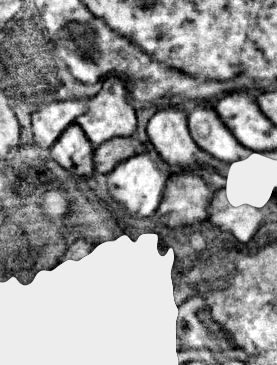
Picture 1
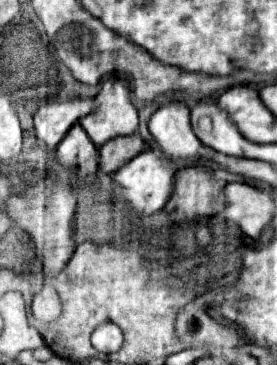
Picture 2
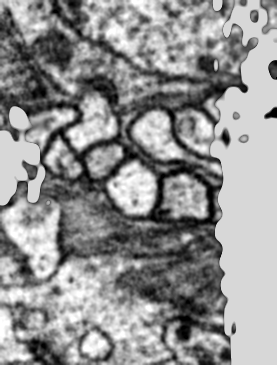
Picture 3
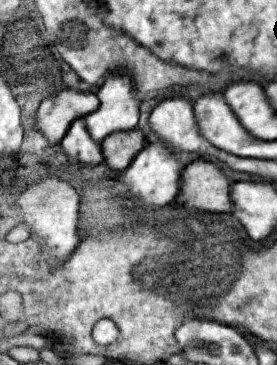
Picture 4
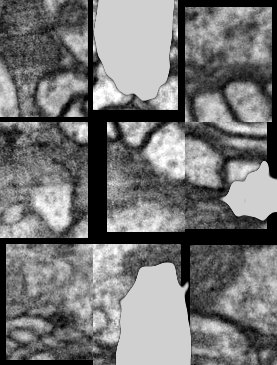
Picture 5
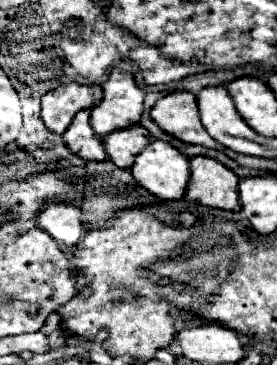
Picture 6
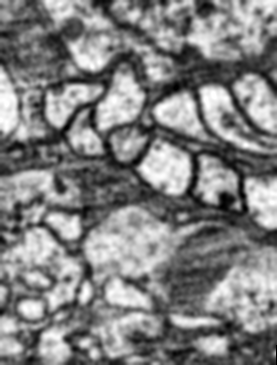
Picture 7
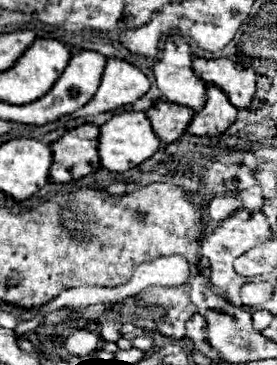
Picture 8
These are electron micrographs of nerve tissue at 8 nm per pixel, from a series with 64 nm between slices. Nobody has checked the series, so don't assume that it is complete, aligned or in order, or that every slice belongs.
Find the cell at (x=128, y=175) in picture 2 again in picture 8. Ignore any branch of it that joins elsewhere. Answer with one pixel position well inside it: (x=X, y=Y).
(x=125, y=140)

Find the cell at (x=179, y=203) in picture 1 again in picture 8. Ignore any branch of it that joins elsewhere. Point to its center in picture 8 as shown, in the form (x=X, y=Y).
(x=73, y=155)

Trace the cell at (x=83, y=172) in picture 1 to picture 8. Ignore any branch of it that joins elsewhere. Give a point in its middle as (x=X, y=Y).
(x=217, y=115)

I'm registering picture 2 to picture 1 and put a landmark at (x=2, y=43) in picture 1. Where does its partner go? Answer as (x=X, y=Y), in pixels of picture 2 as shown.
(x=1, y=48)

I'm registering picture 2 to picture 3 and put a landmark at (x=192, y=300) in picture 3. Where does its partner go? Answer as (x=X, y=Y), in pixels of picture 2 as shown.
(x=204, y=293)

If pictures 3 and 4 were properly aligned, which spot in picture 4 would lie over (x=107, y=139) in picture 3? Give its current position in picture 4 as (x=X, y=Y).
(x=125, y=129)

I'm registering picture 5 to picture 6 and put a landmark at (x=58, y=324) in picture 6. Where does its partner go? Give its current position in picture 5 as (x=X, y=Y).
(x=59, y=307)

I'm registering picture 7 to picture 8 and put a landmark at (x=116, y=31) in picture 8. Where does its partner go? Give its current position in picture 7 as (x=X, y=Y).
(x=187, y=57)

